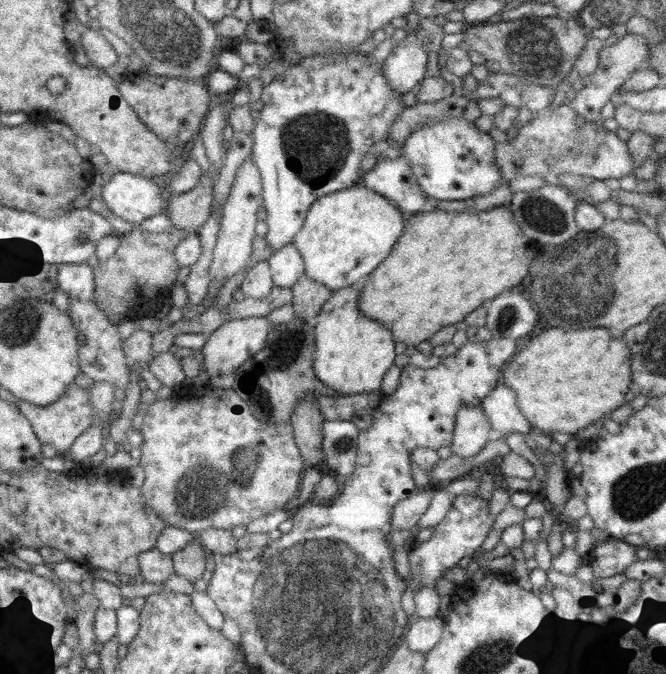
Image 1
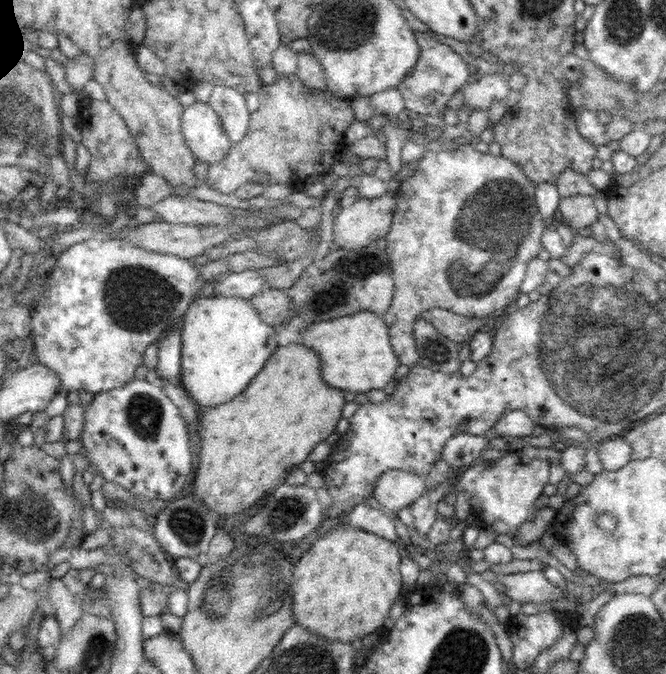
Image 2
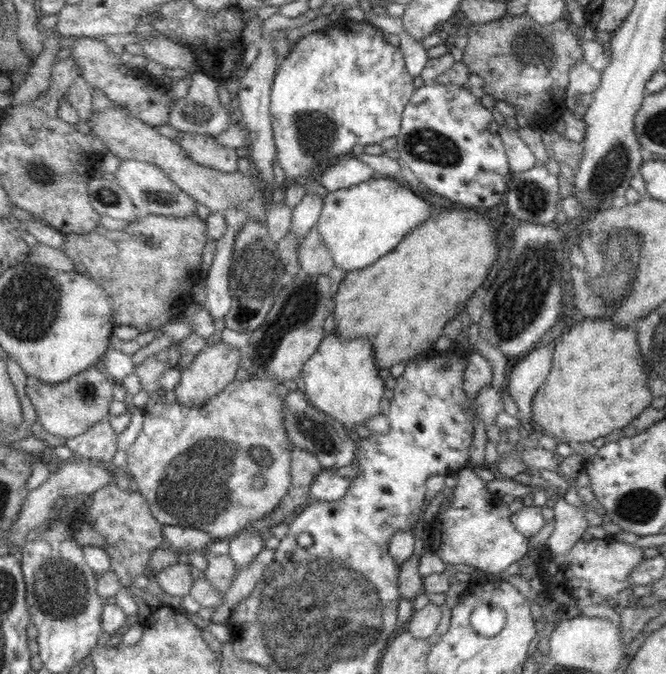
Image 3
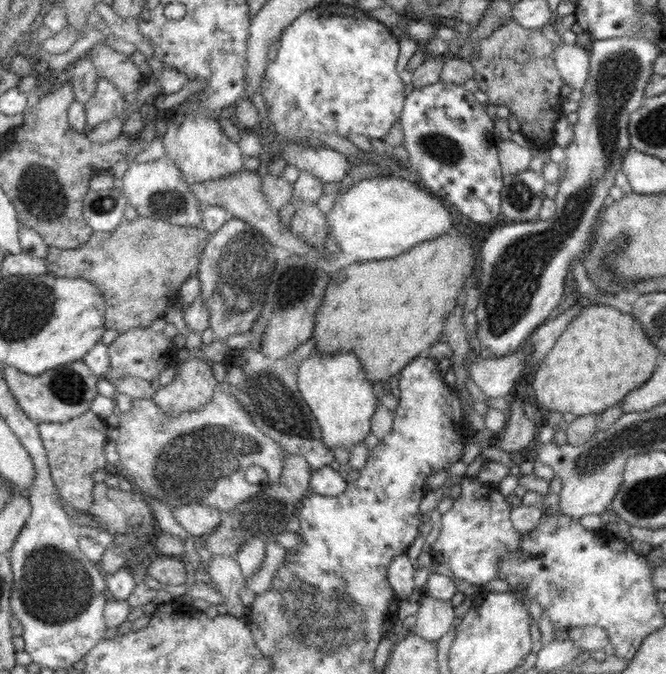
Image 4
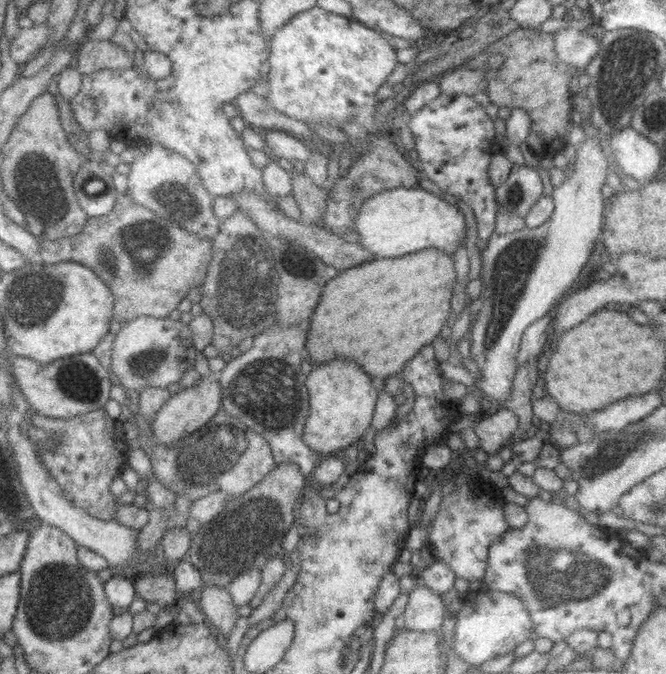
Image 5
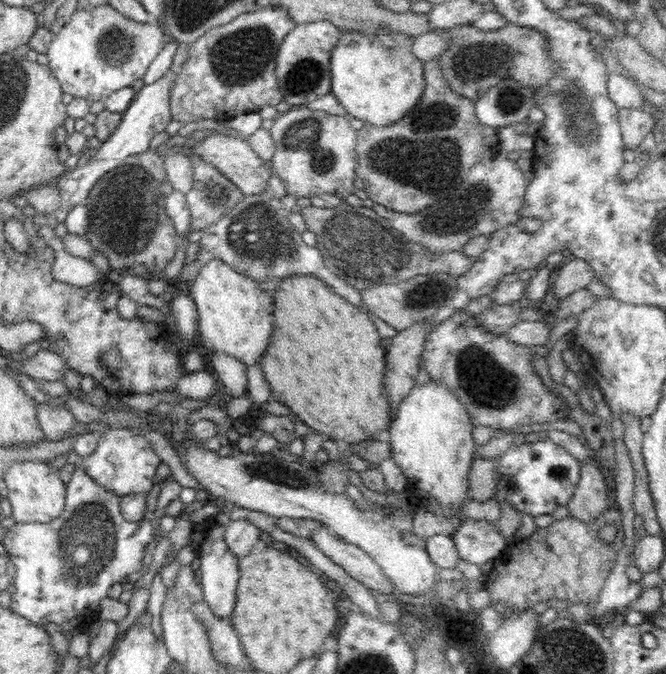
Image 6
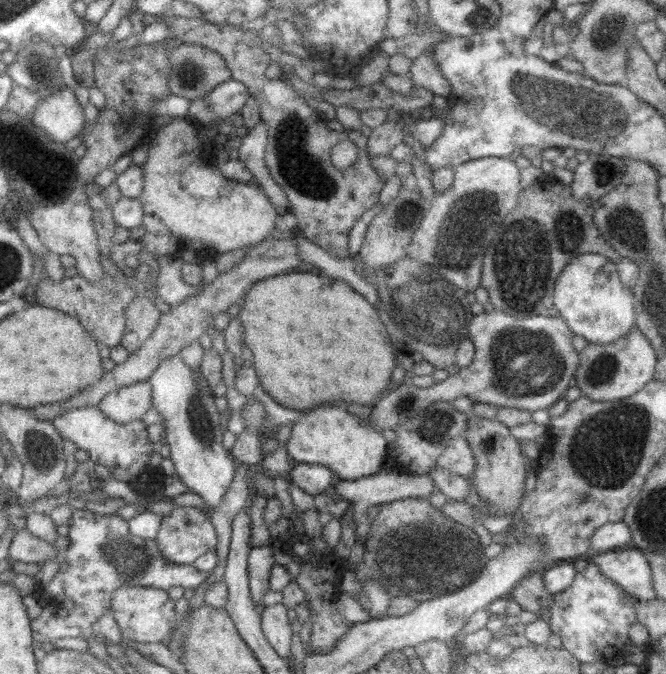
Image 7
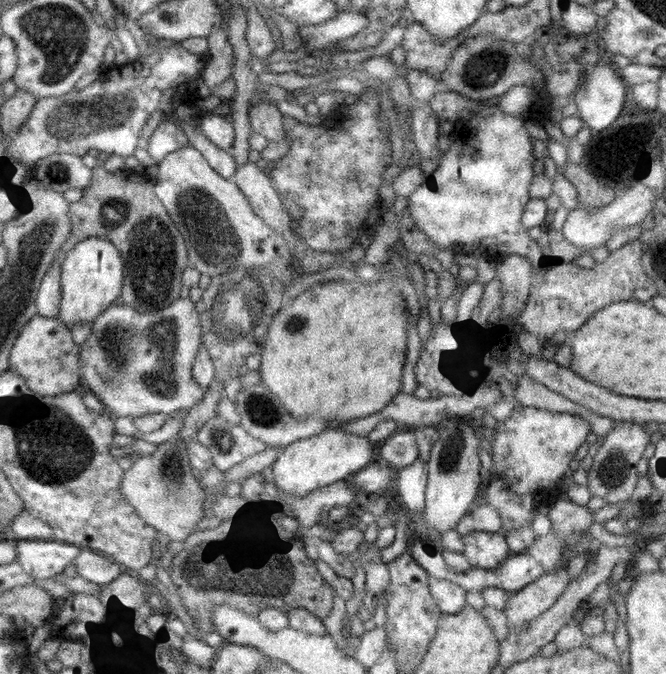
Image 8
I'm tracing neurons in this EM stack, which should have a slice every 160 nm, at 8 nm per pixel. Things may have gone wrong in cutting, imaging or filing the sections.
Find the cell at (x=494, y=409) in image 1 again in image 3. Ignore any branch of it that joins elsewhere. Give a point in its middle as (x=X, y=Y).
(x=526, y=376)

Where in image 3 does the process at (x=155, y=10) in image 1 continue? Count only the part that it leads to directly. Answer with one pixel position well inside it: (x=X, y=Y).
(x=109, y=9)

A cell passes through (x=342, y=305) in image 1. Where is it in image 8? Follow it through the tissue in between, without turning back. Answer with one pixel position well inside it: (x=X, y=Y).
(x=303, y=466)

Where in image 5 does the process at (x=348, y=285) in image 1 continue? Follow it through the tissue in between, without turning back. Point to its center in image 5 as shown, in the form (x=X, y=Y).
(x=403, y=221)

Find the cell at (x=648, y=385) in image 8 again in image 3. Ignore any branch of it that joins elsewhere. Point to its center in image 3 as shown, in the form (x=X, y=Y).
(x=596, y=386)

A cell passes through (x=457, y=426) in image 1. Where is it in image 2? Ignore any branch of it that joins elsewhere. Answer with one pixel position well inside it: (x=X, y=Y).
(x=393, y=489)

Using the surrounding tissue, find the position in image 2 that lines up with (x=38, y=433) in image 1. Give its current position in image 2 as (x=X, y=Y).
(x=455, y=52)

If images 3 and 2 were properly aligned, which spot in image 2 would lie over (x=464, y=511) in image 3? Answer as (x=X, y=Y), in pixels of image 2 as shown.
(x=489, y=486)

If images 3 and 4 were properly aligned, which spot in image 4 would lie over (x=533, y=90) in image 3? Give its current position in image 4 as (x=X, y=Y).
(x=528, y=93)

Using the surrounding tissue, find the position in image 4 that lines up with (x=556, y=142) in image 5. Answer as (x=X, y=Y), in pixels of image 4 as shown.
(x=550, y=143)

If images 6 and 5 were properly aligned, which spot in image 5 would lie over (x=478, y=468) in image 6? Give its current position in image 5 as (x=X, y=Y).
(x=456, y=183)

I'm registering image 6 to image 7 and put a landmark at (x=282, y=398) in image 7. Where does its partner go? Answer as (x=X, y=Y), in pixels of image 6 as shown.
(x=264, y=377)

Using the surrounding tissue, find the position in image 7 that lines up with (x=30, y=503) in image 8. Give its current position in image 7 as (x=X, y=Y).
(x=628, y=507)

